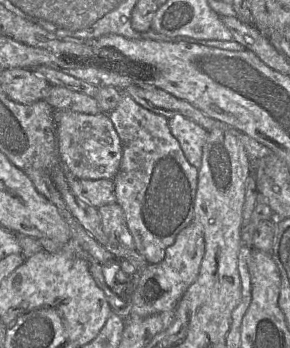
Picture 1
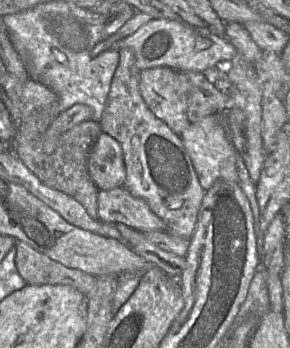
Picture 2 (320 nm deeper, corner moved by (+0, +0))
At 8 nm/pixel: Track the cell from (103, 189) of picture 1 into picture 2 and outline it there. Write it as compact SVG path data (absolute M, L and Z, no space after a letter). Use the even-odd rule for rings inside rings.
M124 187L98 192L98 219L103 222L122 223L140 232L164 231L166 229L164 221L153 213L148 203L141 198L133 196Z

